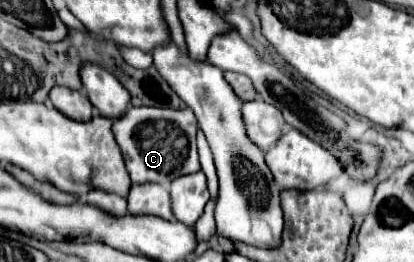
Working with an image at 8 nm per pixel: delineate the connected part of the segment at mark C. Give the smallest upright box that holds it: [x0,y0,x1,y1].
[112,107,200,185]

